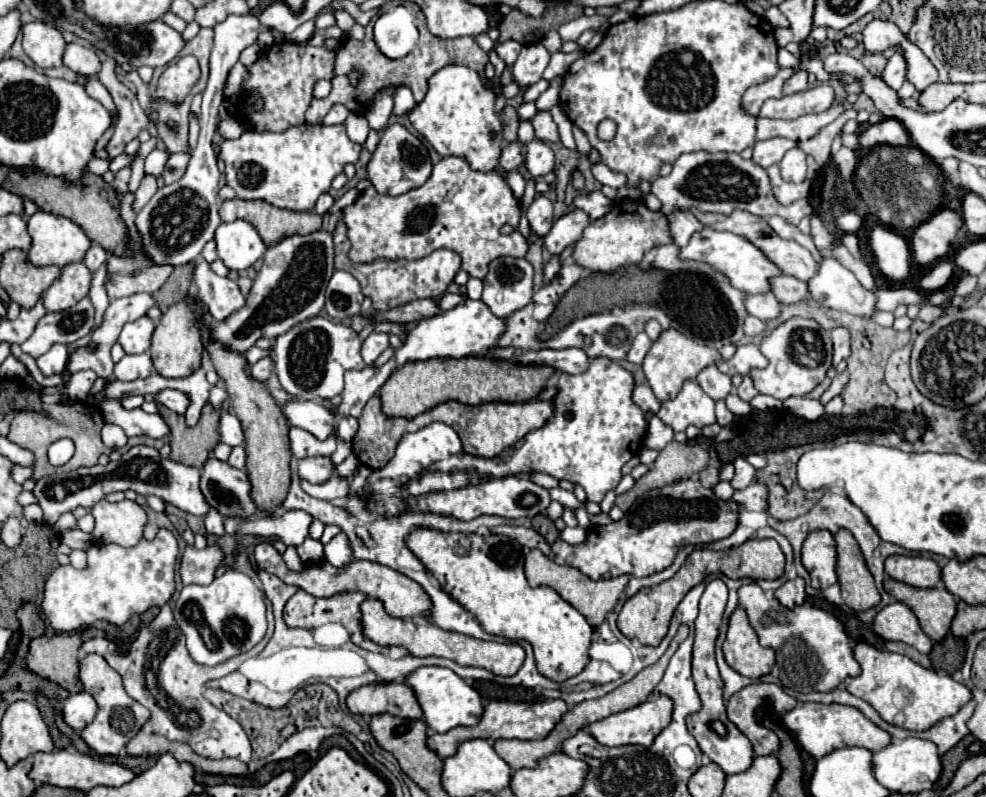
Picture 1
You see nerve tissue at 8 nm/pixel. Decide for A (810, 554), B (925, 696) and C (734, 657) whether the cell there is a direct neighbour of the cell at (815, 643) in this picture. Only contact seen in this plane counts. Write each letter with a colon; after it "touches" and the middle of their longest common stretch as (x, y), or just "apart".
A: apart
B: touches (858, 664)
C: touches (757, 636)

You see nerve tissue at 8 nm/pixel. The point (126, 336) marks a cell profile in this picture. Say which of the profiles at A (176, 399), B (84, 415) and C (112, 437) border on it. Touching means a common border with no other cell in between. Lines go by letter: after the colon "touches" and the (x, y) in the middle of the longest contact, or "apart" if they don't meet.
A: apart
B: apart
C: apart

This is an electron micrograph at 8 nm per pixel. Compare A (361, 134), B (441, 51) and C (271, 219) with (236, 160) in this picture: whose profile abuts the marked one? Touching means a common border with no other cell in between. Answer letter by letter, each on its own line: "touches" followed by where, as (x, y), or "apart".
A: touches (350, 138)
B: touches (313, 124)
C: touches (273, 204)

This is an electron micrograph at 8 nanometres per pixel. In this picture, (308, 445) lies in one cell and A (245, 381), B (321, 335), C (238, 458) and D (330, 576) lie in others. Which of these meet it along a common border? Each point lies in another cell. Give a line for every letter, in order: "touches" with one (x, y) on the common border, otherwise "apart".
A: touches (289, 443)
B: apart
C: apart
D: apart

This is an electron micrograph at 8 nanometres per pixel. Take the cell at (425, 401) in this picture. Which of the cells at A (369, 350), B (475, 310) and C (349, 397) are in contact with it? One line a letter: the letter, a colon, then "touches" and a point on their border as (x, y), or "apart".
A: apart
B: touches (442, 358)
C: touches (386, 380)

